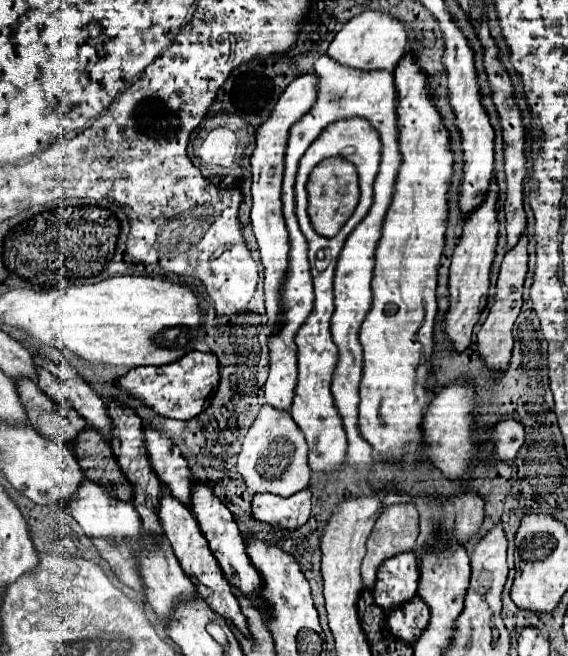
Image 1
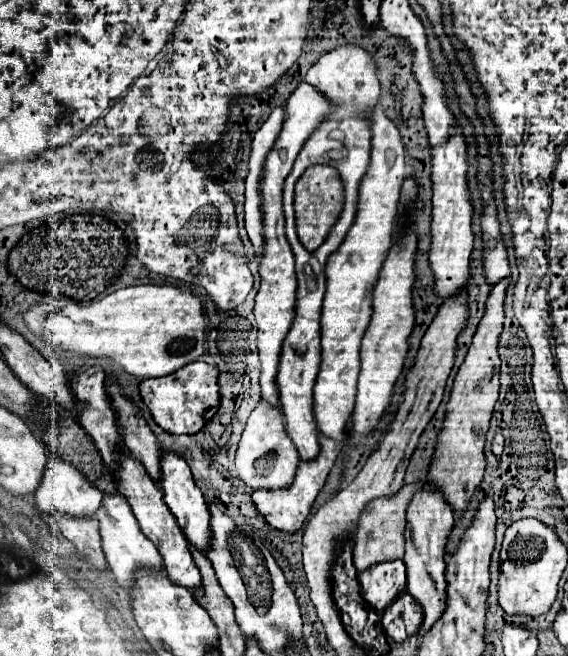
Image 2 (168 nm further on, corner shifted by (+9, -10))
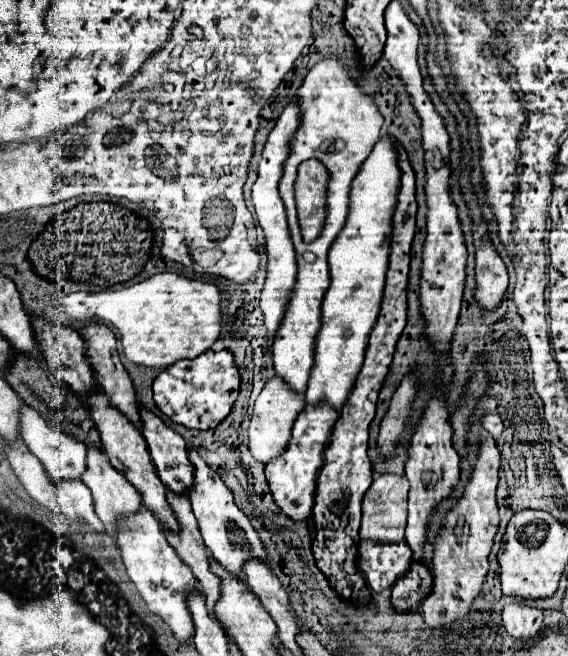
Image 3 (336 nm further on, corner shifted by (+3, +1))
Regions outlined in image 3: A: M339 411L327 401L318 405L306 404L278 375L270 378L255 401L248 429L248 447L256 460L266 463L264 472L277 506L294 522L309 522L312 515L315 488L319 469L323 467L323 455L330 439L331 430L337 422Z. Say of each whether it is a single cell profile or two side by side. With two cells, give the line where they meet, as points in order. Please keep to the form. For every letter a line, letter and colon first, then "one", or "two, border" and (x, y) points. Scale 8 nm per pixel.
A: two, border (306, 404), (294, 419), (285, 450), (280, 455), (265, 462)

